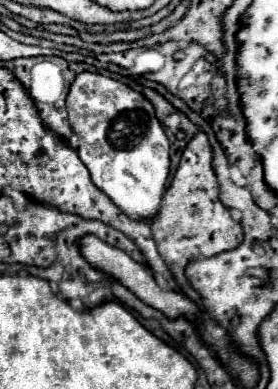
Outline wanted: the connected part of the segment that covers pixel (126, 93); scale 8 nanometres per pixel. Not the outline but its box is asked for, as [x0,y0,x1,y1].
[67,71,169,221]

